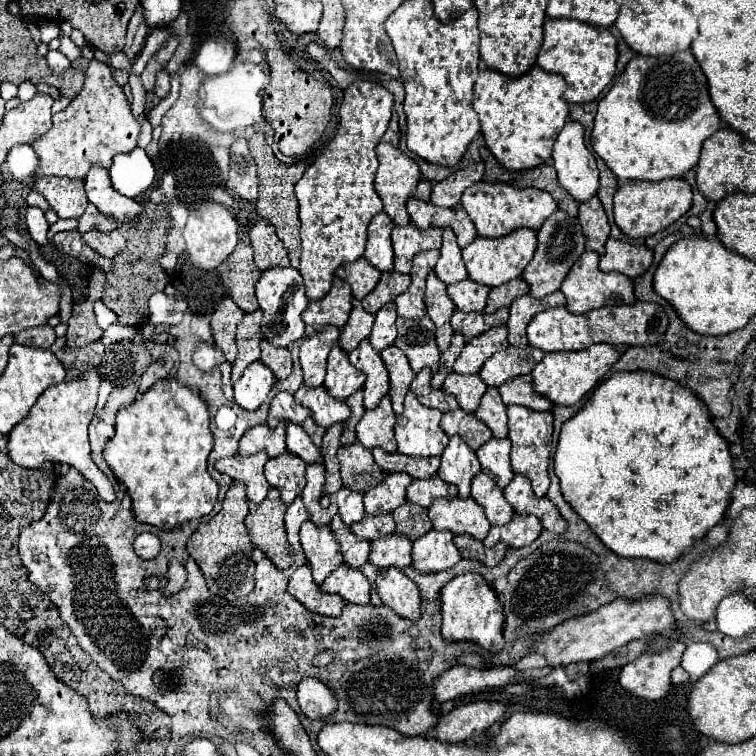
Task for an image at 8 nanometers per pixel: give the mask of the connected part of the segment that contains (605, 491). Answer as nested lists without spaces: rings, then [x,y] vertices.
[[[626,371],[626,373],[614,373],[610,379],[600,383],[592,397],[586,401],[586,405],[562,425],[558,447],[554,455],[554,471],[560,479],[560,489],[564,499],[578,511],[578,515],[590,525],[590,529],[600,537],[600,541],[614,553],[622,557],[644,557],[658,563],[672,563],[676,561],[682,551],[690,545],[694,545],[696,539],[702,539],[708,529],[712,529],[716,523],[722,521],[728,505],[730,505],[730,493],[736,483],[734,467],[732,467],[732,455],[728,451],[728,443],[724,437],[720,437],[718,429],[710,421],[708,407],[688,389],[680,383],[666,379],[662,375],[656,375],[652,371]]]

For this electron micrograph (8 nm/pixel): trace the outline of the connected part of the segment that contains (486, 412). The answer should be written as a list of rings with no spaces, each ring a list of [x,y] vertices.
[[[488,387],[480,407],[476,409],[476,417],[484,421],[494,437],[506,437],[508,435],[508,417],[506,417],[506,405],[500,399],[500,393],[496,387]]]

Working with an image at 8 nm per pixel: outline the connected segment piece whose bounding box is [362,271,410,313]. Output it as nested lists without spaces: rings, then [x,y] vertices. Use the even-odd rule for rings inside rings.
[[[386,271],[382,273],[376,289],[362,299],[362,305],[368,313],[376,313],[380,307],[384,307],[384,303],[394,301],[408,287],[410,287],[410,275],[398,271]]]

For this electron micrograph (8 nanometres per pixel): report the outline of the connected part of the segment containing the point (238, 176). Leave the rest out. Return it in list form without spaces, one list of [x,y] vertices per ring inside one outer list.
[[[238,137],[230,147],[230,179],[226,185],[242,199],[254,201],[258,197],[256,163],[244,137]]]

